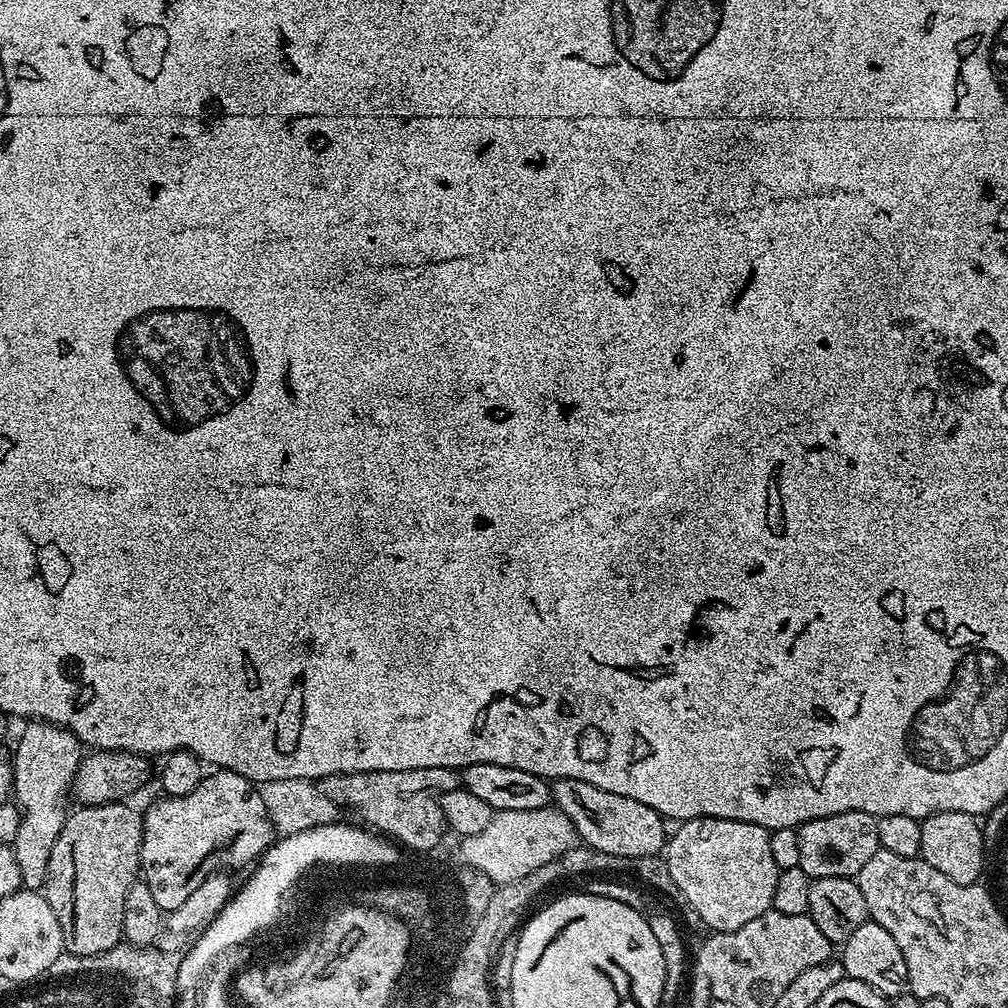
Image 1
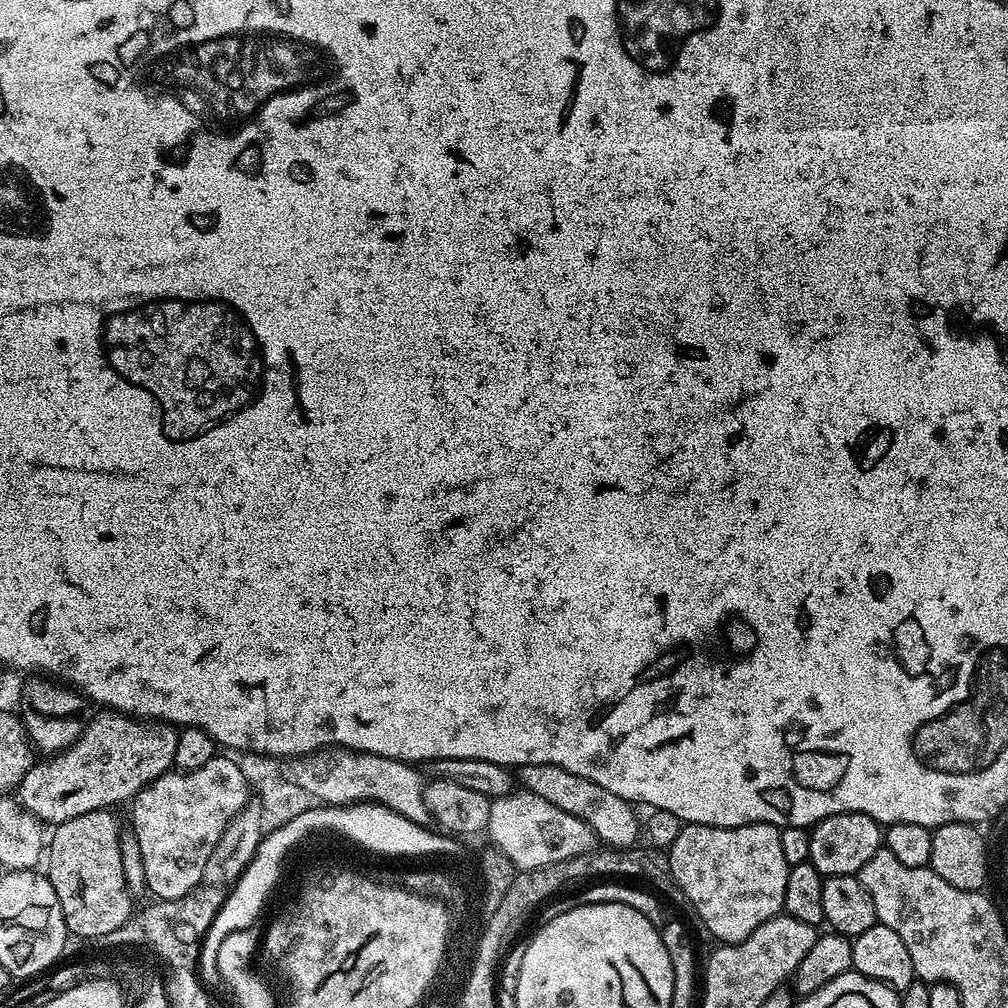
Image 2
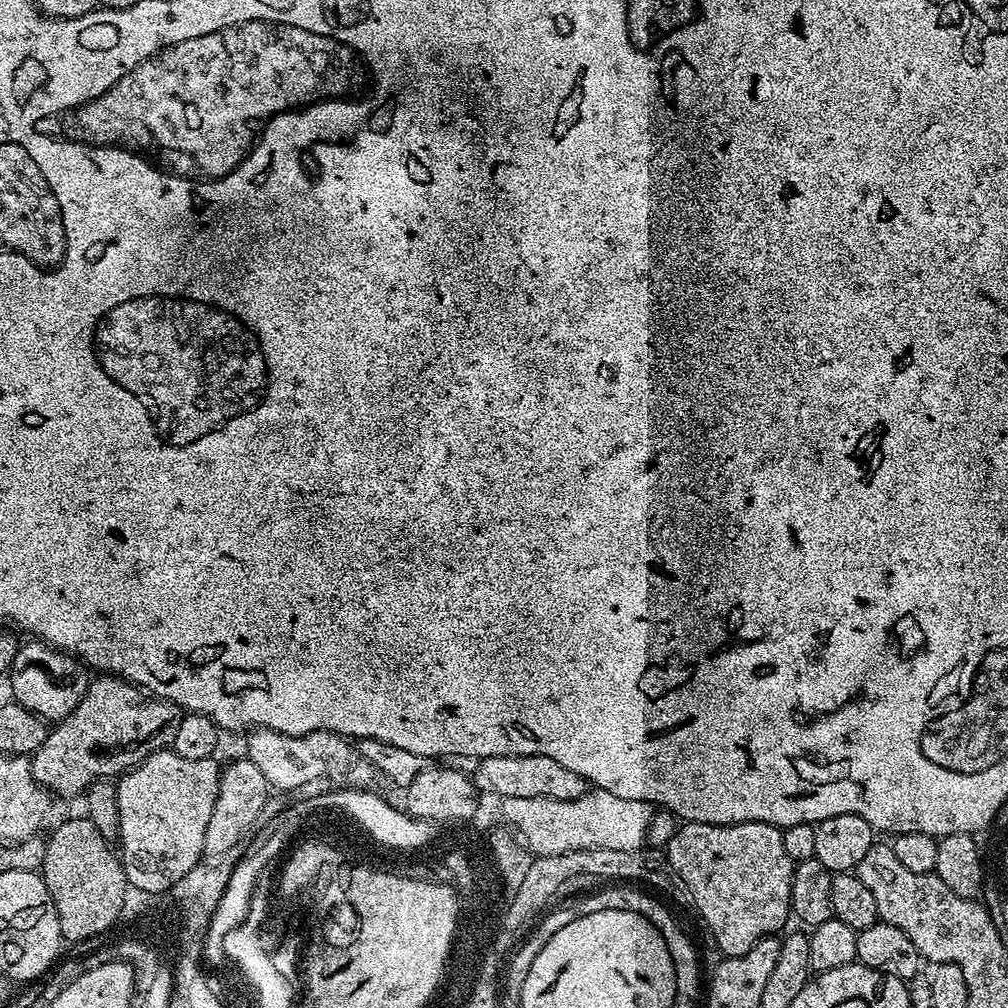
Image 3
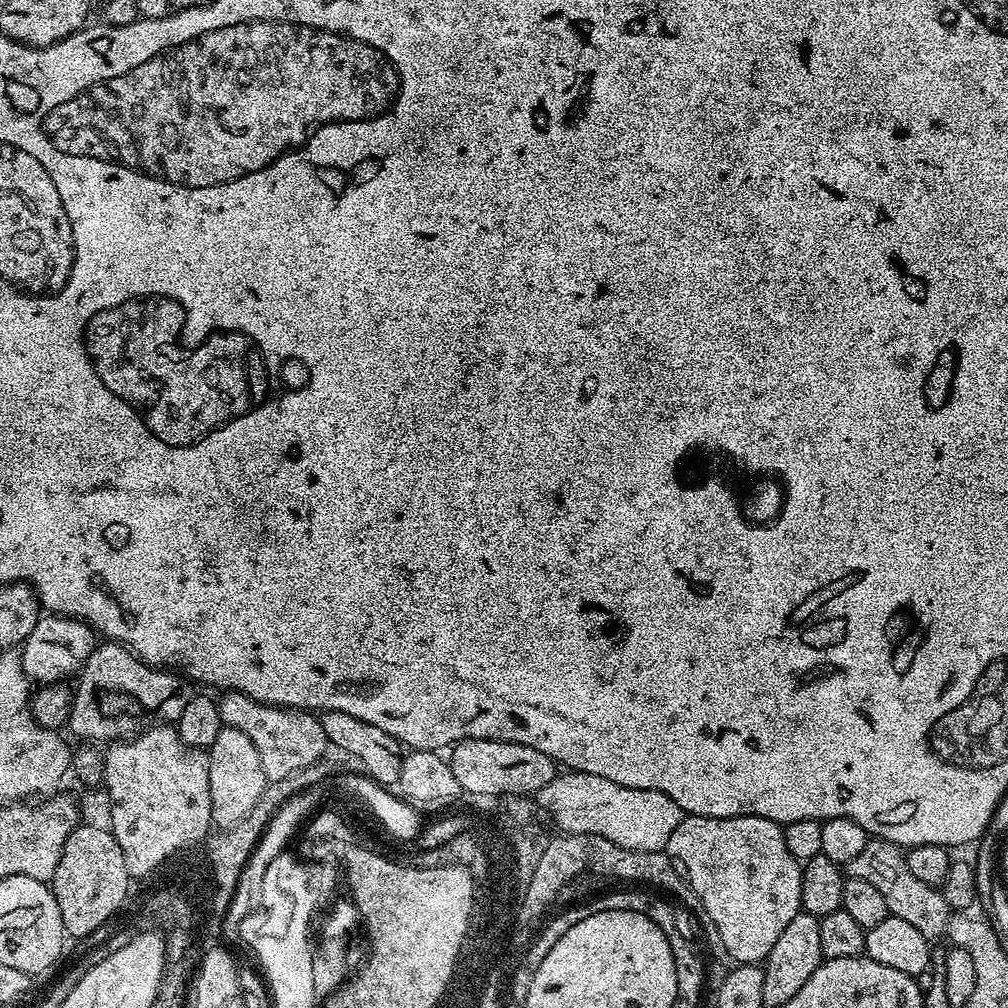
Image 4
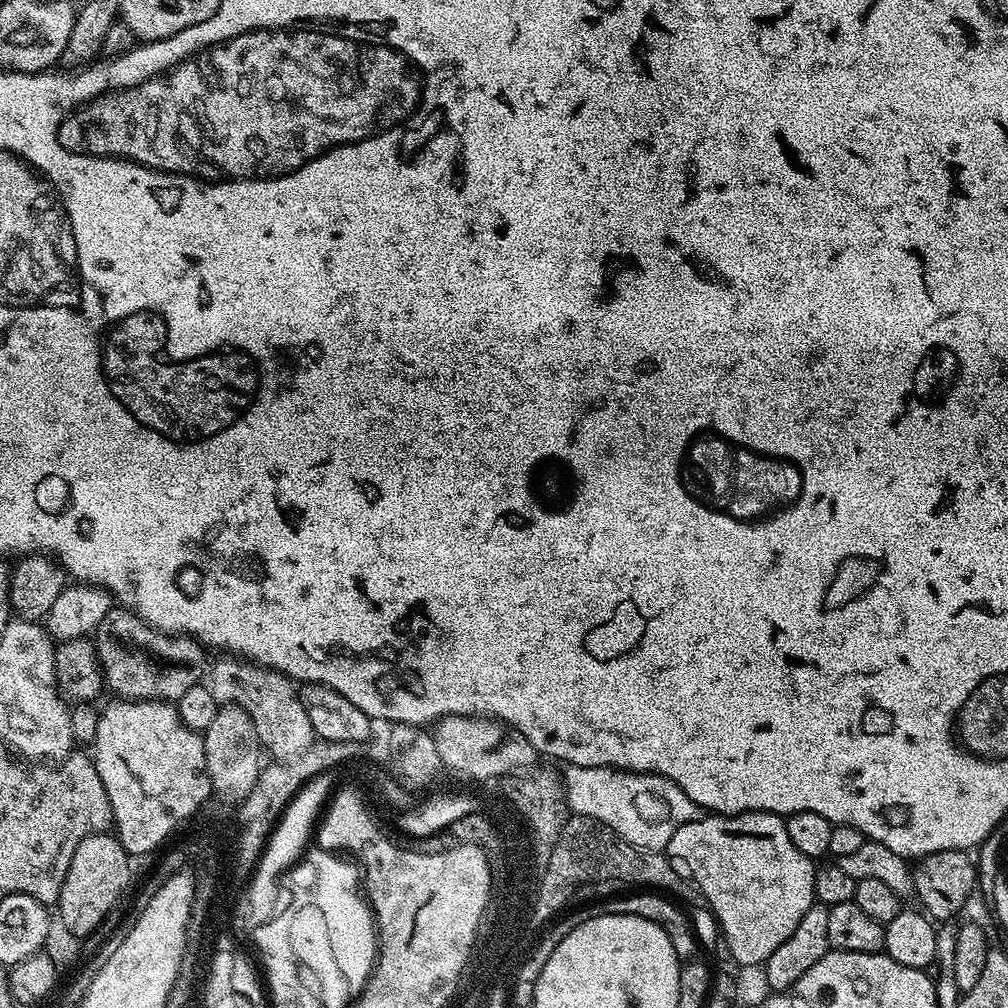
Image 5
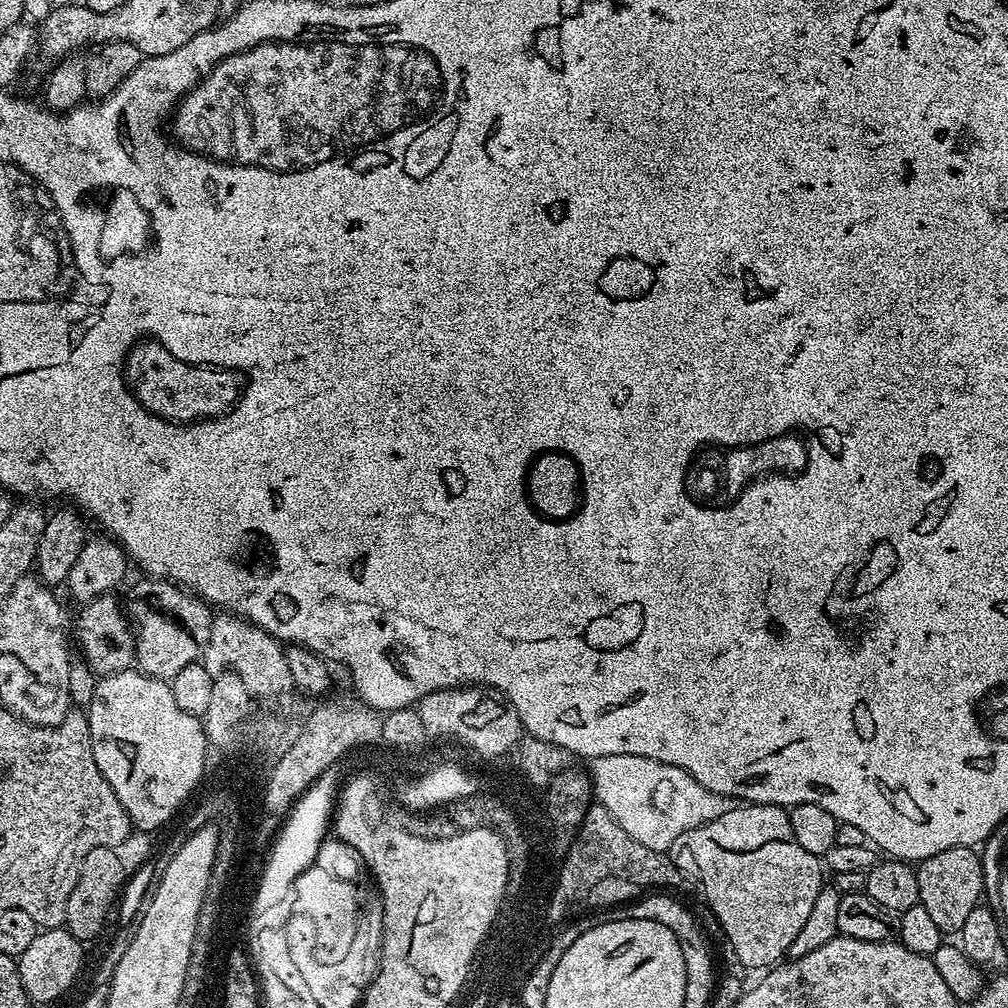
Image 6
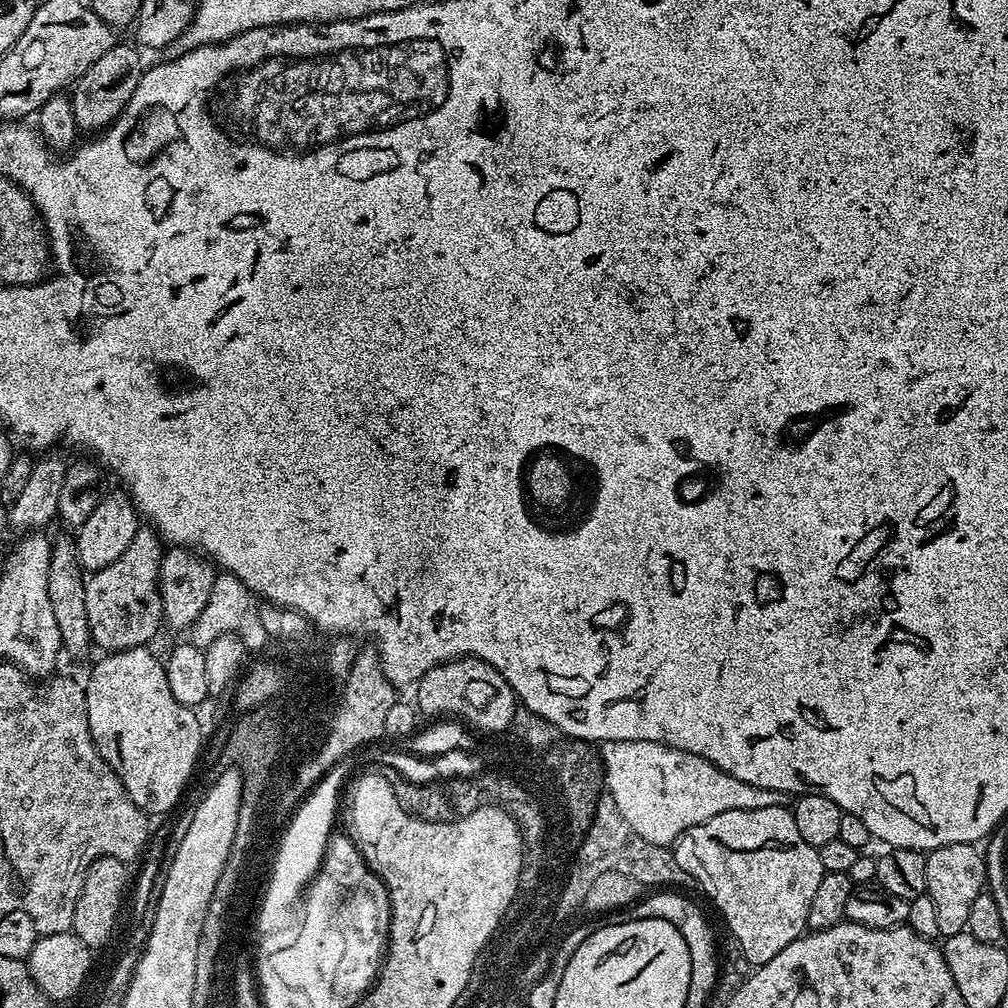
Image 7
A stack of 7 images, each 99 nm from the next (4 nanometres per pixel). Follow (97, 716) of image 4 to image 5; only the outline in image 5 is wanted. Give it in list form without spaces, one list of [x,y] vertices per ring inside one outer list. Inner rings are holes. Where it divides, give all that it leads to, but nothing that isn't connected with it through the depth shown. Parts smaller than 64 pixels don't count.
[[[113,606],[106,614],[106,618],[102,618],[94,633],[94,643],[107,691],[112,691],[111,695],[121,700],[175,702],[182,698],[182,694],[186,694],[186,690],[190,690],[190,686],[201,683],[206,672],[205,649],[197,640],[183,634],[169,634],[155,628],[141,626],[131,611],[120,606]]]

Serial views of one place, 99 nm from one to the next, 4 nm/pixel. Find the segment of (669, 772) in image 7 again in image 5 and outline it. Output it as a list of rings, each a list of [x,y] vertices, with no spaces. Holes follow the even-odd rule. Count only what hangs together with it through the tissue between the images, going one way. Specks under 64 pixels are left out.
[[[570,764],[563,769],[562,781],[563,799],[569,813],[594,818],[634,847],[647,848],[649,852],[667,849],[670,838],[674,838],[674,830],[697,819],[702,812],[670,778],[649,772]]]

